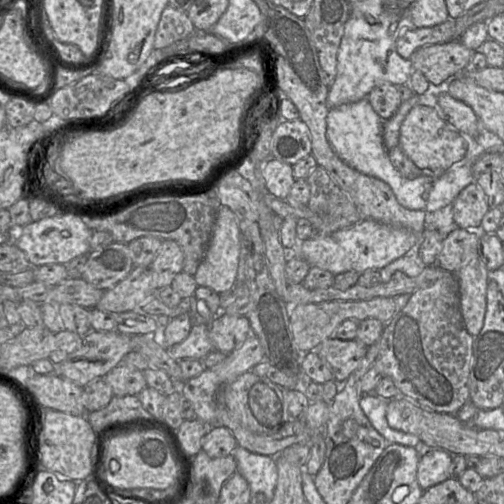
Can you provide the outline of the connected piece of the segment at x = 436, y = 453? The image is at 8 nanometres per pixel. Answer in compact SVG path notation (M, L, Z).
M442 449L421 451L417 480L422 490L427 490L452 477L452 458L453 455Z

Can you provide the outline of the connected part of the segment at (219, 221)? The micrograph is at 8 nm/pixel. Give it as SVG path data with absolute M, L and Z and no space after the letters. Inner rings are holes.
M221 206L218 210L212 235L206 250L206 254L200 263L195 281L198 286L207 287L218 294L229 294L236 285L240 256L240 227L235 213L227 206Z

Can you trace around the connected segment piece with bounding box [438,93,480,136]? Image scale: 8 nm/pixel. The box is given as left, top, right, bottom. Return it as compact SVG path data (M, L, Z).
M442 93L438 97L438 104L448 117L448 121L458 130L477 136L480 133L480 121L473 109L466 103Z

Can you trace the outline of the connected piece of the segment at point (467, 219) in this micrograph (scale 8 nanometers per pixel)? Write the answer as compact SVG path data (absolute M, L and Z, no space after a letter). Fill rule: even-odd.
M476 182L465 187L451 206L454 222L459 228L467 230L477 230L490 209L483 190Z

